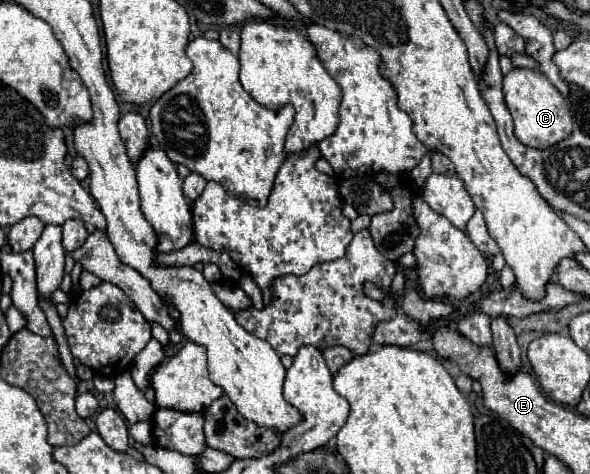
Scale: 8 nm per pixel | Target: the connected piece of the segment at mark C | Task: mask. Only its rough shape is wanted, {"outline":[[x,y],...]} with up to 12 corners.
{"outline":[[535,69],[503,77],[517,139],[549,149],[569,137],[567,99]]}

